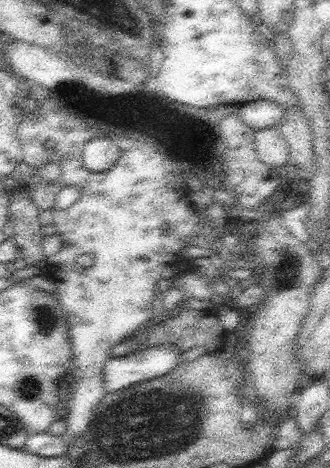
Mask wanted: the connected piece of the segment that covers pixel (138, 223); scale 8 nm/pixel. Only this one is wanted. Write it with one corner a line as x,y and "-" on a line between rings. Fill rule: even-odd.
56,109
53,112
39,112
37,115
24,114
23,120
19,125
18,135
21,139
23,160
25,163
29,164
29,166
33,166
35,169
33,177
29,178
24,185
31,189
34,203
40,208
40,212
54,208
55,200
57,200
56,196
59,194
59,192
61,192
61,190
63,190
63,188
67,186
79,186
81,189
80,198
73,205
66,209
56,209
55,211
53,227
55,228
55,234
57,234
62,241
62,248
54,256
46,258
47,266
45,269
45,274
56,283
55,298
60,302
61,307
65,310
66,318
70,328
70,337
72,342
72,368
70,369
69,374
71,375
71,378
73,378
73,382
71,382
71,398
68,401
69,412
67,412
64,419
67,421
65,433
70,436
71,443
73,443
73,441
78,440
81,434
83,434
83,432
89,428
89,424
91,424
93,417
95,416
96,407
101,400
103,400
103,397
108,393
107,387
105,387
104,372
105,364
110,361
109,354
111,354
113,346
117,346
119,342
123,342
123,338
131,336
135,330
139,330
139,328
141,328
141,326
143,326
143,324
145,324
145,322
151,318
153,304
160,293
158,286
159,281
161,279
165,279
171,282
173,279
175,279
176,274
187,274
189,270
195,271
194,262
188,258
185,259
184,253
185,249
193,246
191,245
191,238
198,237
198,232
201,228
203,228
203,222
193,219
193,209
189,201
189,197
192,193
191,190
189,190
189,186
185,184
185,179
179,174
179,170
177,170
175,162
173,162
171,158
167,158
165,154
161,154
159,150
155,150
151,144
145,142
144,140
137,140
127,136
117,136
116,134
113,134
113,136
111,136
111,134
107,134
106,136
112,138
119,145
120,157
117,159
117,162
111,168
109,168
109,170
106,170
105,172
91,172
88,168
85,168
85,165
82,162
81,152
83,152
84,146
87,144
87,142
101,134
96,126
89,126
79,117
67,117
66,114
60,109
-
49,141
57,144
55,145
55,151
53,151
53,153
45,149
45,143
-
51,161
59,163
62,169
59,178
52,183
48,182
46,179
43,179
43,177
41,177
37,172
37,169
49,164
-
85,254
91,255
94,259
93,266
90,268
82,268
79,264
77,264
77,259

